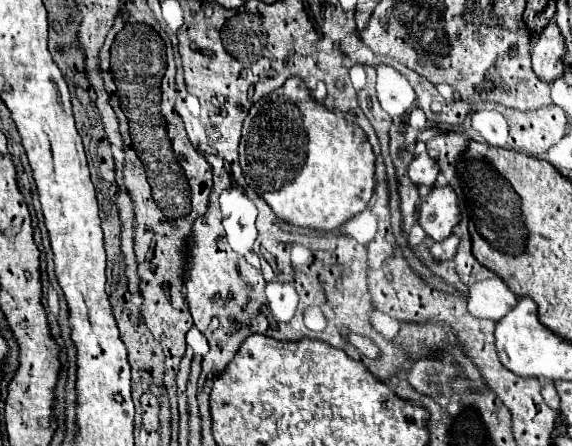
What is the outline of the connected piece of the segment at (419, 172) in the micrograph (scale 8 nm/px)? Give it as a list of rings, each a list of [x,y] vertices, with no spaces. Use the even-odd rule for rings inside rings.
[[[422,152],[420,156],[414,156],[414,160],[408,164],[408,176],[414,184],[428,184],[434,186],[438,176],[438,162],[428,156],[428,152]]]

